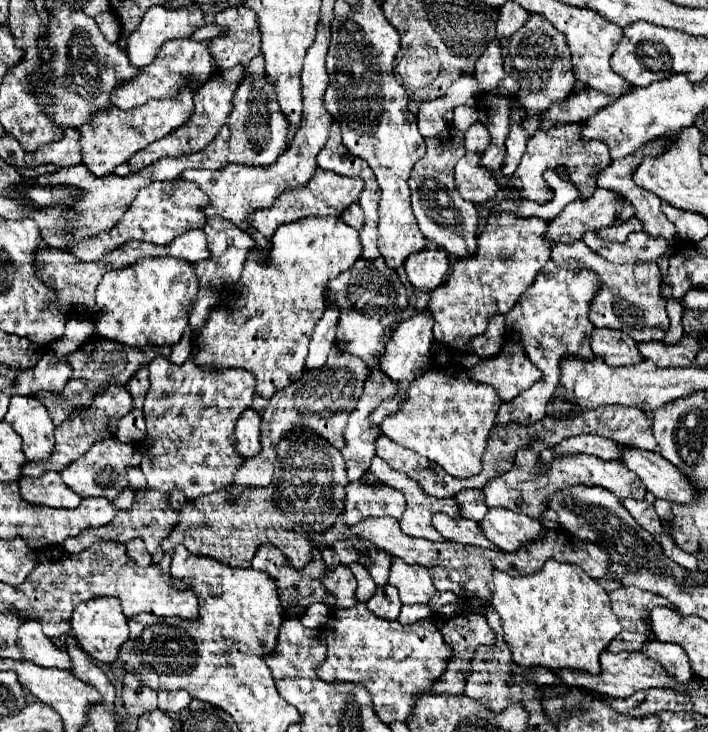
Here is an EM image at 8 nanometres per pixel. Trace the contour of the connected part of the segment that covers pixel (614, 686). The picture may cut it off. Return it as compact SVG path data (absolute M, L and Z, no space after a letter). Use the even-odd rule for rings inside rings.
M603 651L601 653L601 673L599 675L591 675L587 671L573 671L573 669L561 669L561 671L555 671L555 675L571 687L589 689L589 691L595 691L595 693L601 693L601 695L607 695L607 697L615 697L615 699L617 697L625 699L625 697L633 695L633 691L637 691L637 689L665 687L665 685L687 691L687 683L681 685L681 683L669 679L657 661L641 655L639 651L623 651L623 653L617 653L617 655L613 655L609 651Z

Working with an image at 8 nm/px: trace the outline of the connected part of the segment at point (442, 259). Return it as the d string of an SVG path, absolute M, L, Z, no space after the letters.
M423 249L411 253L405 261L405 273L417 291L431 293L449 271L449 255L443 249Z

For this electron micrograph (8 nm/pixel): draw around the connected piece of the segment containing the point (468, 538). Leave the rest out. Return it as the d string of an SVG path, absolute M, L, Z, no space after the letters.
M437 513L433 515L433 527L435 531L439 531L445 539L453 539L453 541L461 541L461 543L473 543L479 547L491 547L493 543L489 543L489 539L485 539L485 535L481 535L481 529L477 527L475 521L471 519L453 519L449 515Z

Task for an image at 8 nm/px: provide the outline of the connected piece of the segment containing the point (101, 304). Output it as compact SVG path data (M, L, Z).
M139 259L129 267L113 269L103 275L97 287L93 311L97 335L129 347L149 343L173 347L183 337L195 293L197 277L193 275L191 263L183 259Z

